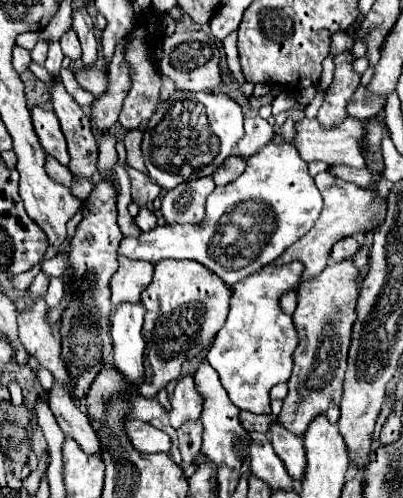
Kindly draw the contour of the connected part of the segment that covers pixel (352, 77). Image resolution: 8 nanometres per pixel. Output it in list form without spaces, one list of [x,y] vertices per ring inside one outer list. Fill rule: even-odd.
[[[349,51],[335,57],[335,77],[333,83],[329,85],[325,103],[319,109],[319,121],[325,127],[337,125],[347,117],[345,105],[359,87],[359,75],[351,69],[351,63],[353,57]]]

